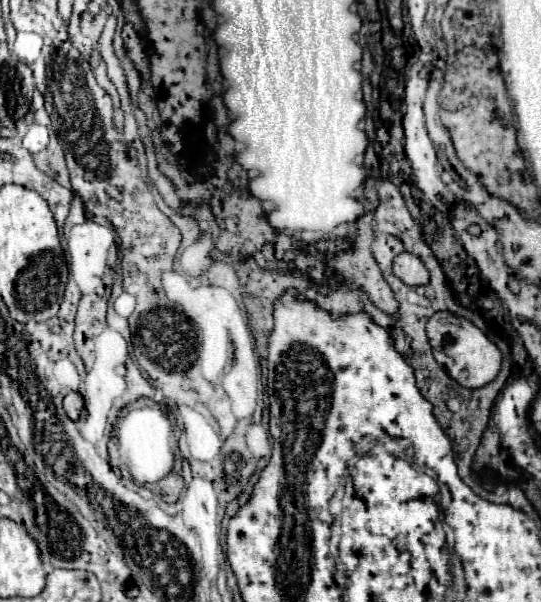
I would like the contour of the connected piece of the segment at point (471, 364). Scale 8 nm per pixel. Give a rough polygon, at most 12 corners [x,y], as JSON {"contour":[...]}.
{"contour":[[469,319],[427,321],[435,361],[459,385],[497,377],[501,351]]}

